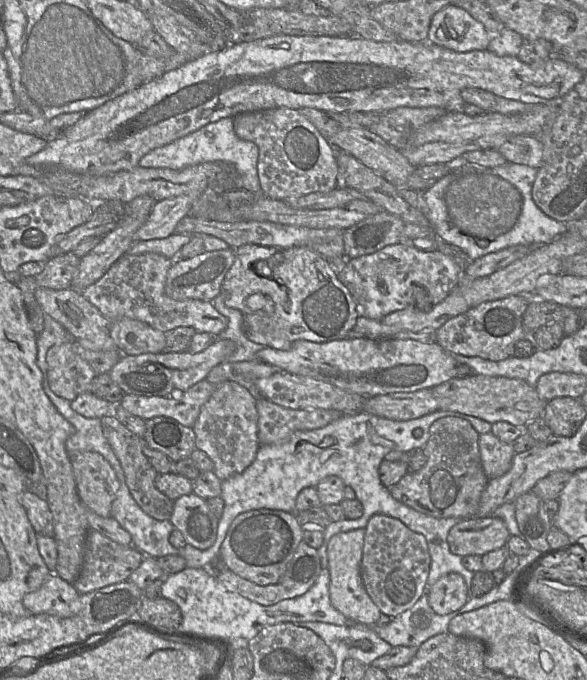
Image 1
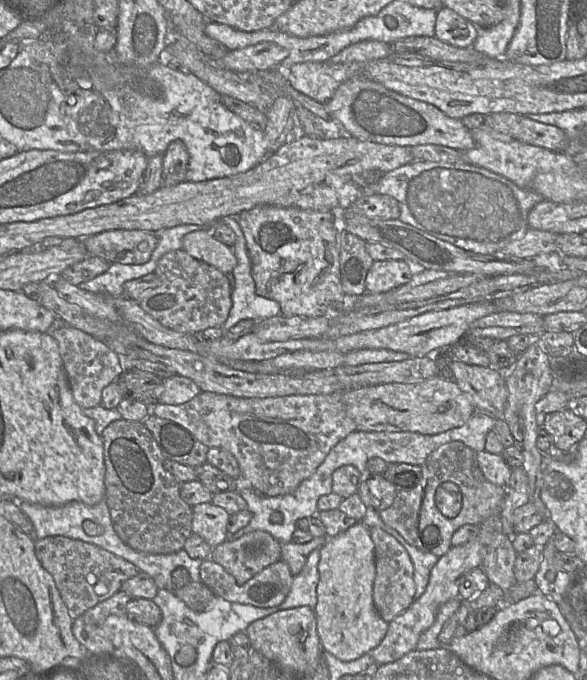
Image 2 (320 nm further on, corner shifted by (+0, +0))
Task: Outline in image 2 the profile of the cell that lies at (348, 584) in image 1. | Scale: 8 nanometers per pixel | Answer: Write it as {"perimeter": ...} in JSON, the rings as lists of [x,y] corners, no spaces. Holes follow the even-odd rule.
{"perimeter":[[[358,522],[330,538],[321,546],[318,570],[315,616],[322,649],[344,662],[358,659],[377,647],[388,629],[373,602],[376,566],[369,528]]]}

